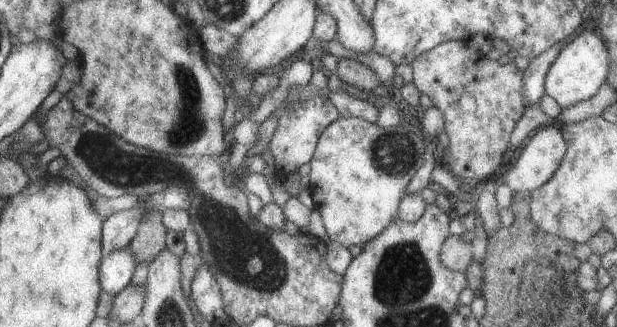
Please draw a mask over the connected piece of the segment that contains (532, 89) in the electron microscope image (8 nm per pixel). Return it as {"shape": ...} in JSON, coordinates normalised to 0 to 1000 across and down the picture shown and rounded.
{"shape":[[[932,98],[922,104],[919,113],[914,113],[914,122],[888,144],[857,190],[846,229],[846,275],[853,327],[875,309],[877,294],[882,287],[882,235],[888,205],[896,193],[908,150],[932,113],[935,113]]]}

